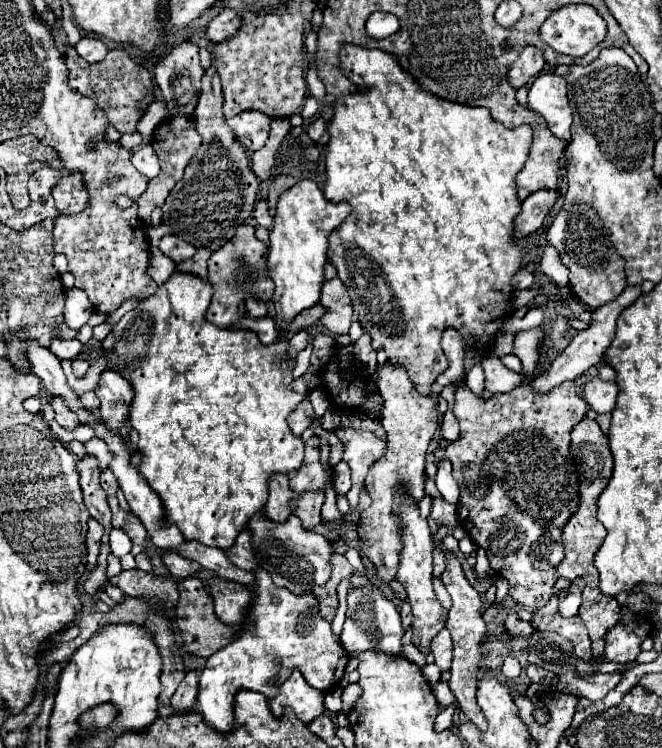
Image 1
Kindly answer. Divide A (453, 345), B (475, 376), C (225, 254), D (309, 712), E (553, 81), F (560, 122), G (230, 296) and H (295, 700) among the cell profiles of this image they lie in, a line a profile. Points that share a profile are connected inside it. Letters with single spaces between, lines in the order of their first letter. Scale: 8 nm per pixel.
A
B
C G
D H
E F

